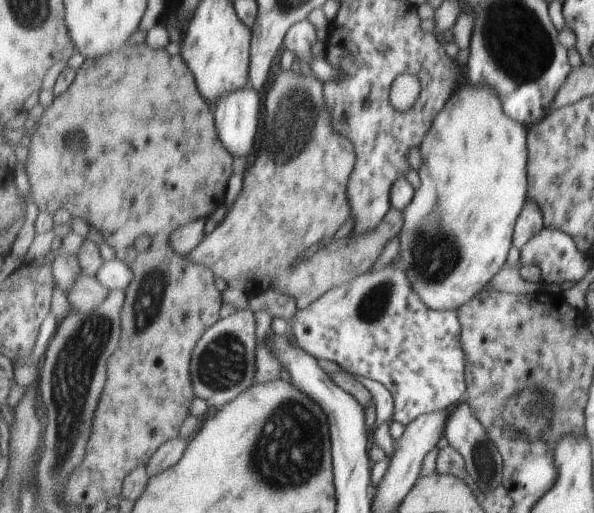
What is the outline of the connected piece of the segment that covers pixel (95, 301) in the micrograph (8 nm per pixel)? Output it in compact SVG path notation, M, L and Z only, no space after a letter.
M81 274L72 284L66 294L68 302L74 311L89 311L100 306L108 298L110 290L96 276Z

